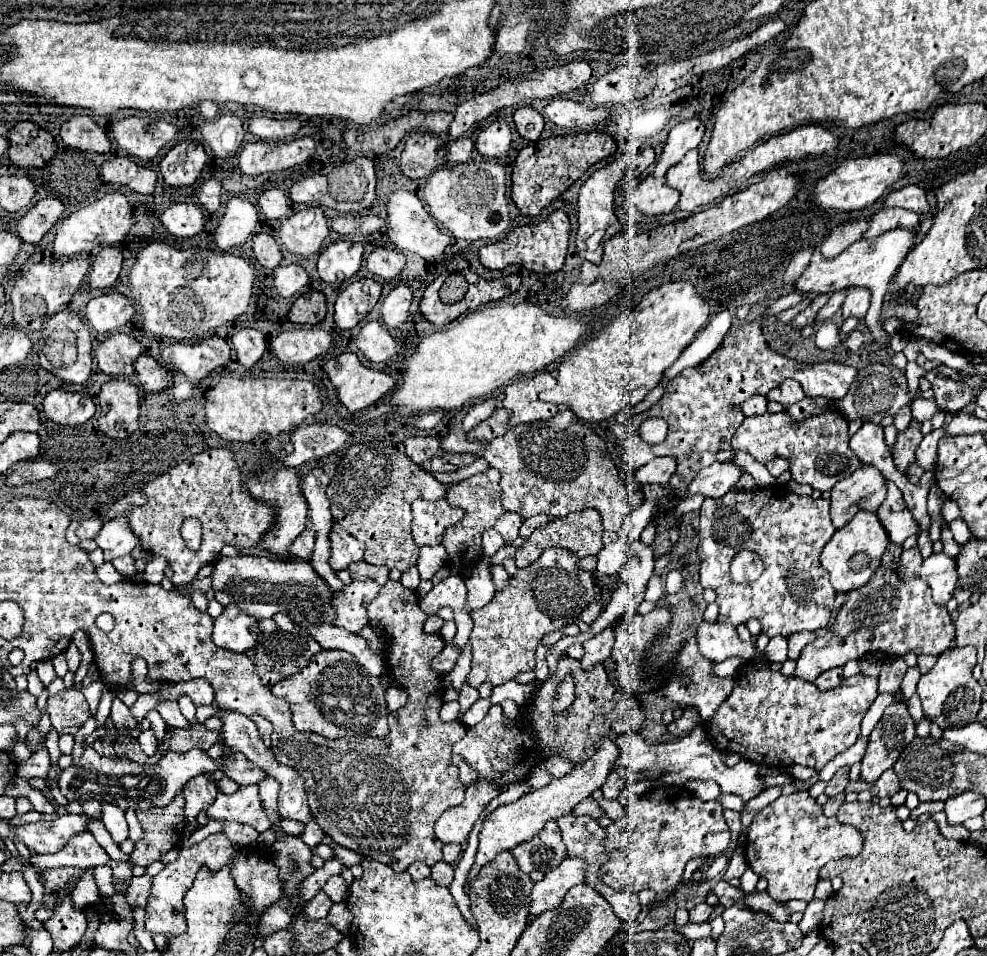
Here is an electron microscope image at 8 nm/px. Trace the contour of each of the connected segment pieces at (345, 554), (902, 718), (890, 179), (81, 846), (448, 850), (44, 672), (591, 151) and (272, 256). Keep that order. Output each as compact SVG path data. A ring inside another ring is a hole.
M334 531L334 535L330 535L330 543L332 543L332 553L330 553L330 567L334 571L340 569L348 569L350 563L360 561L364 557L366 545L362 541L358 541L356 537L352 537L346 531Z
M898 693L896 697L894 697L894 701L886 707L886 711L884 711L884 715L880 717L880 721L878 721L878 725L874 727L874 731L868 735L868 747L866 747L866 753L864 753L864 757L862 757L862 761L860 761L860 777L866 781L866 783L874 783L886 769L890 769L892 765L894 765L894 761L898 759L898 755L902 753L902 749L916 737L916 723L914 723L914 719L910 717L910 713L908 713L908 705L906 705L906 701L902 699L902 695Z
M878 153L870 157L846 159L830 175L826 175L816 183L814 203L820 205L822 209L840 209L840 211L862 209L880 199L886 189L894 187L894 183L906 175L904 167L906 163L896 153Z
M82 831L72 837L70 845L62 847L54 855L34 855L30 857L34 867L80 867L90 869L96 865L108 865L108 853L98 845L90 831Z
M458 843L444 845L444 861L456 863L460 859L460 855L462 855L462 845L458 845Z
M40 661L38 667L36 667L36 671L38 671L40 681L42 681L44 685L50 685L50 681L54 679L54 669L52 669L50 661Z
M588 131L566 137L550 137L526 145L512 171L512 199L522 215L538 215L546 205L560 197L590 165L613 154L615 142L608 133Z
M256 233L252 237L252 251L254 251L256 259L260 261L260 265L264 265L266 269L276 269L280 265L280 259L282 259L280 247L272 239L272 235Z

